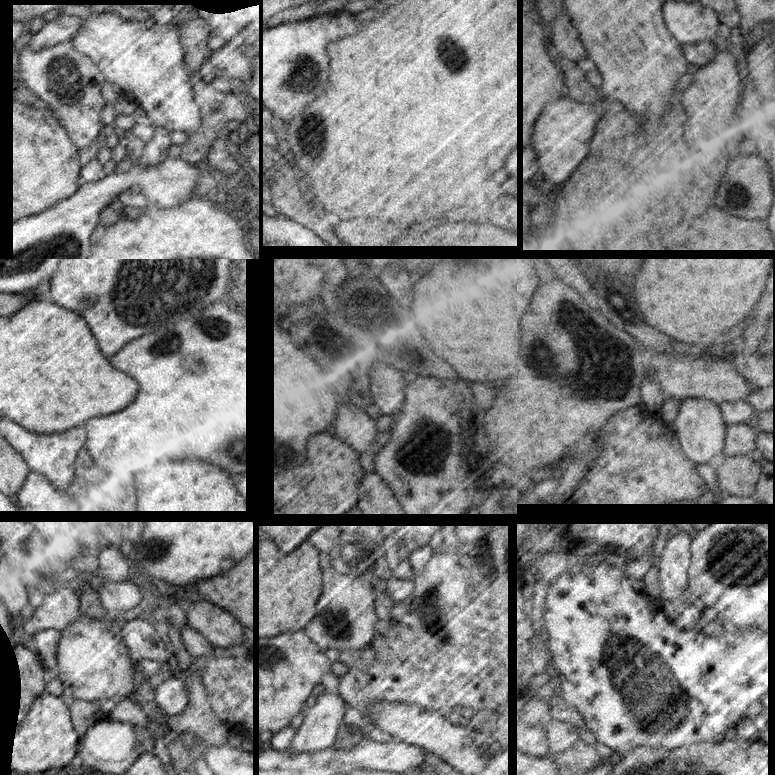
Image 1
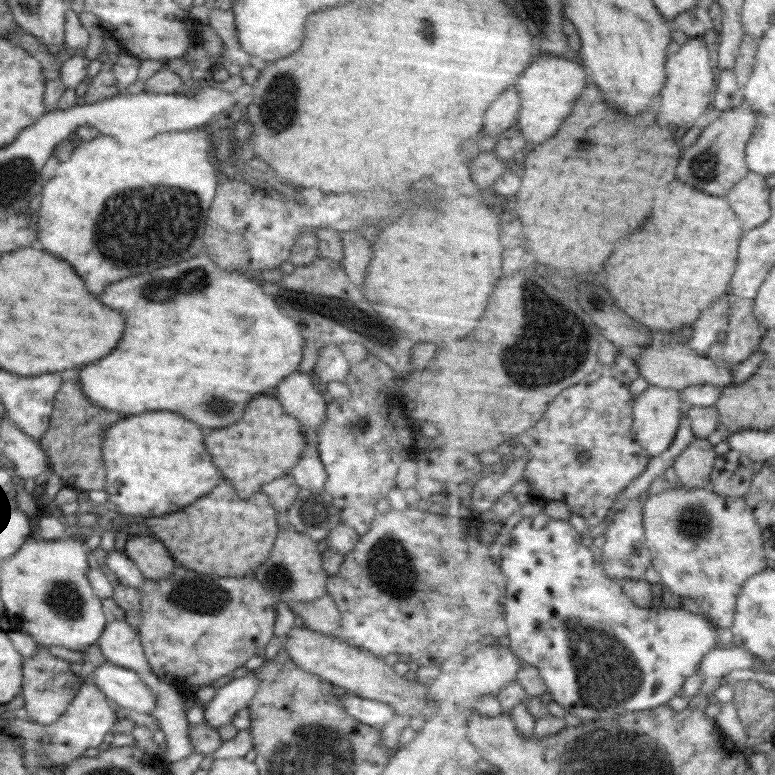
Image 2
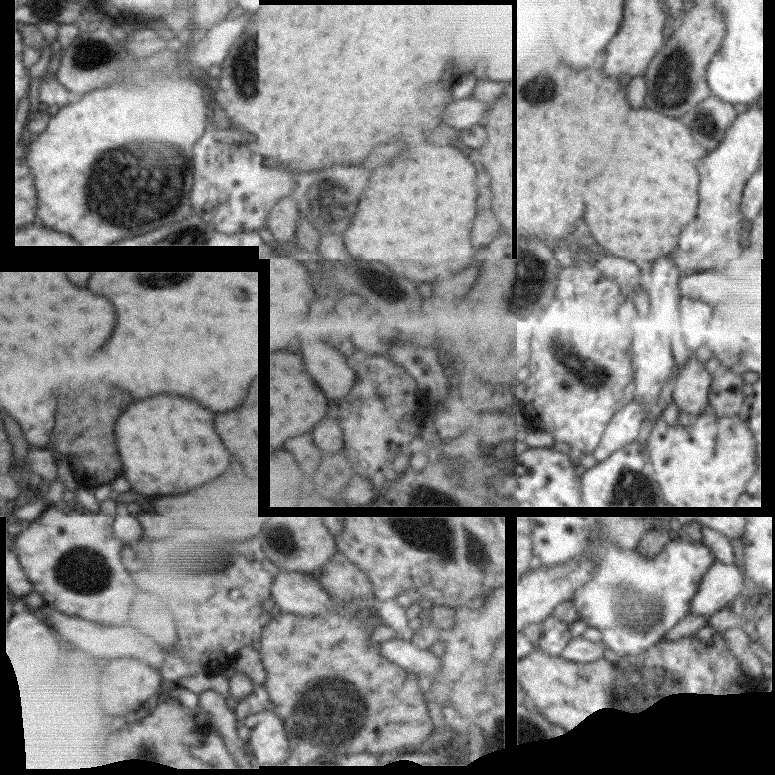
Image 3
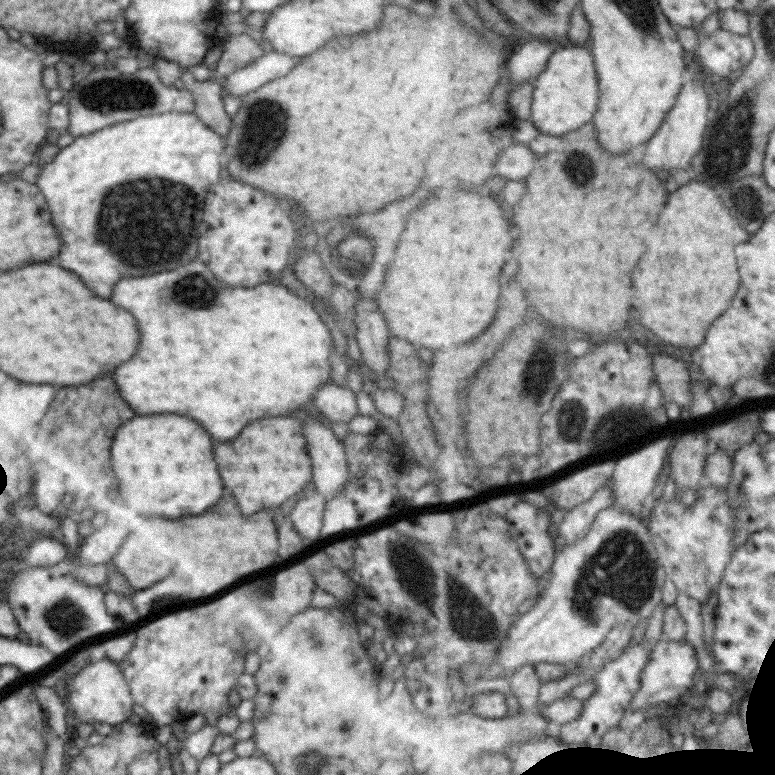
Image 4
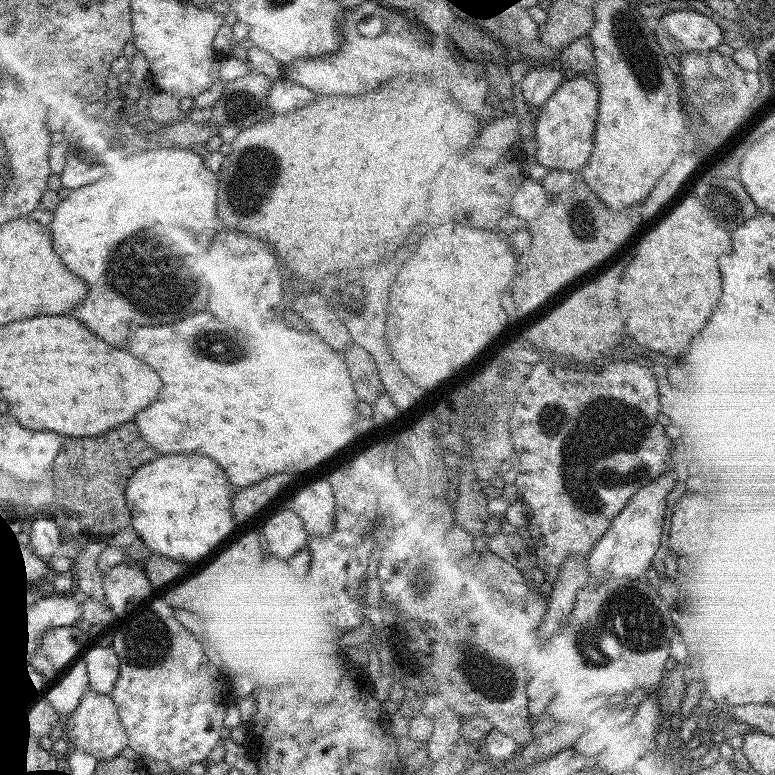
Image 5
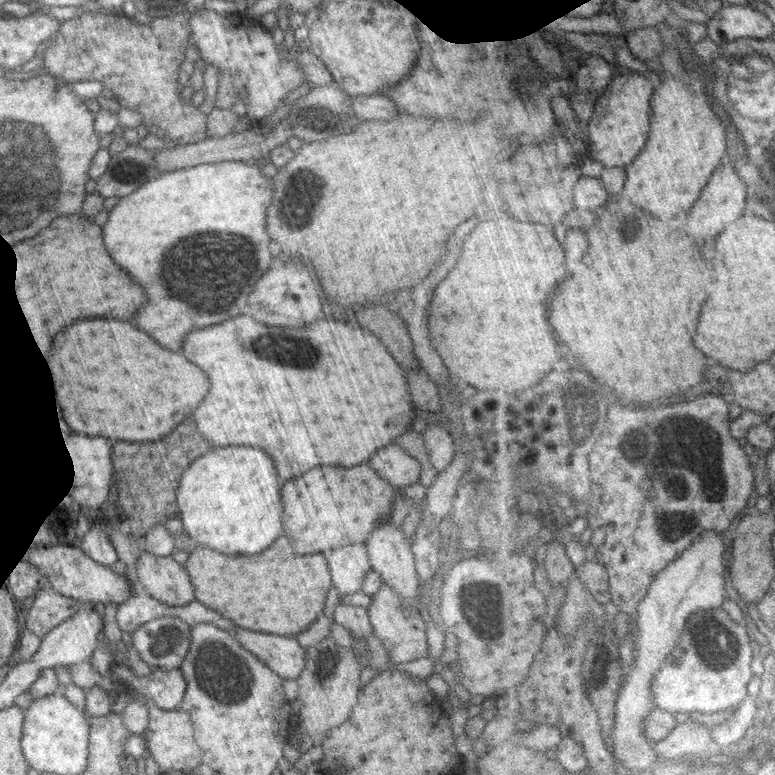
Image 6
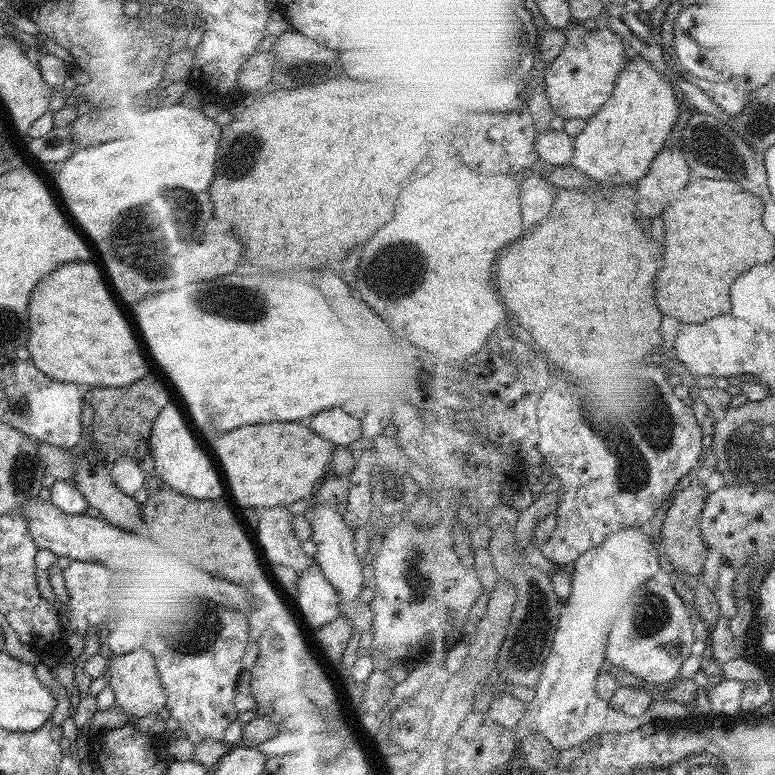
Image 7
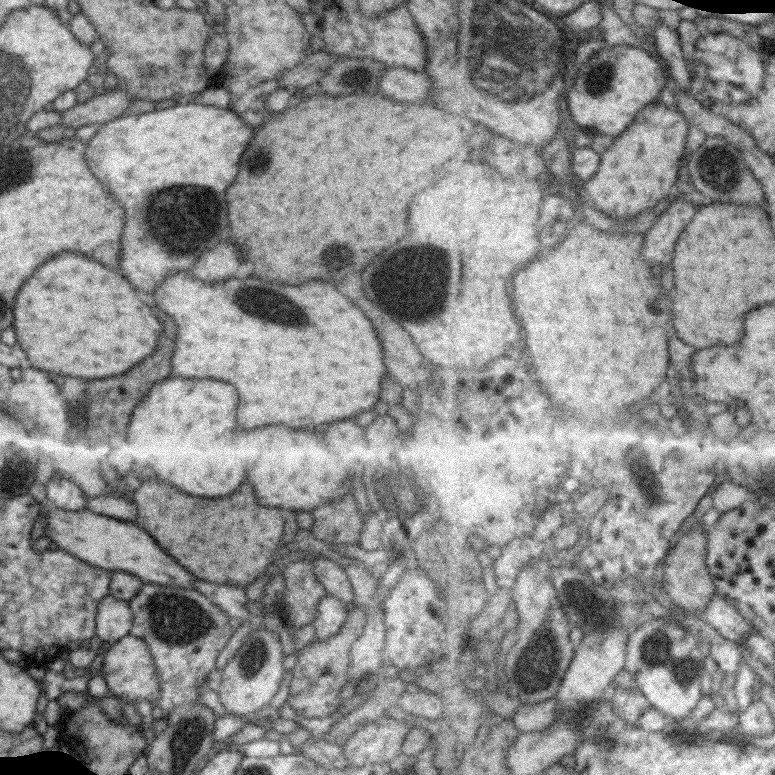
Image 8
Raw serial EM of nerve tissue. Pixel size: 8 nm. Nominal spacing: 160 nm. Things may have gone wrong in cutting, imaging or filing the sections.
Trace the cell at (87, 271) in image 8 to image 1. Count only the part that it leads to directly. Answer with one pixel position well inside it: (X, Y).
(41, 367)

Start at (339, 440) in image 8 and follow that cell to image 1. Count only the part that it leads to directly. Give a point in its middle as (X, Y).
(386, 384)

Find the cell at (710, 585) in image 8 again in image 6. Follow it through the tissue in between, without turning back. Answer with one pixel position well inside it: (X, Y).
(754, 568)

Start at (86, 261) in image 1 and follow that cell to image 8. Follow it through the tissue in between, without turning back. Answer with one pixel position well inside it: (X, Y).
(173, 164)

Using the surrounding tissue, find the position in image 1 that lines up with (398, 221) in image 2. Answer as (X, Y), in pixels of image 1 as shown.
(443, 270)

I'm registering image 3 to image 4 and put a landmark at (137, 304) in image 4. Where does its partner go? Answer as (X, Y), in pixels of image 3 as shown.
(121, 289)

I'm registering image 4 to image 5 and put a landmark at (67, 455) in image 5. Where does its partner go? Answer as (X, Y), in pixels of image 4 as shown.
(61, 409)

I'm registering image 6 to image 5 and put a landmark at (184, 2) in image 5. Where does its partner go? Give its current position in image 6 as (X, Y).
(236, 18)

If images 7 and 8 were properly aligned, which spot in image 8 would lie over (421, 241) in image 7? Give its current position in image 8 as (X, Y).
(435, 250)

